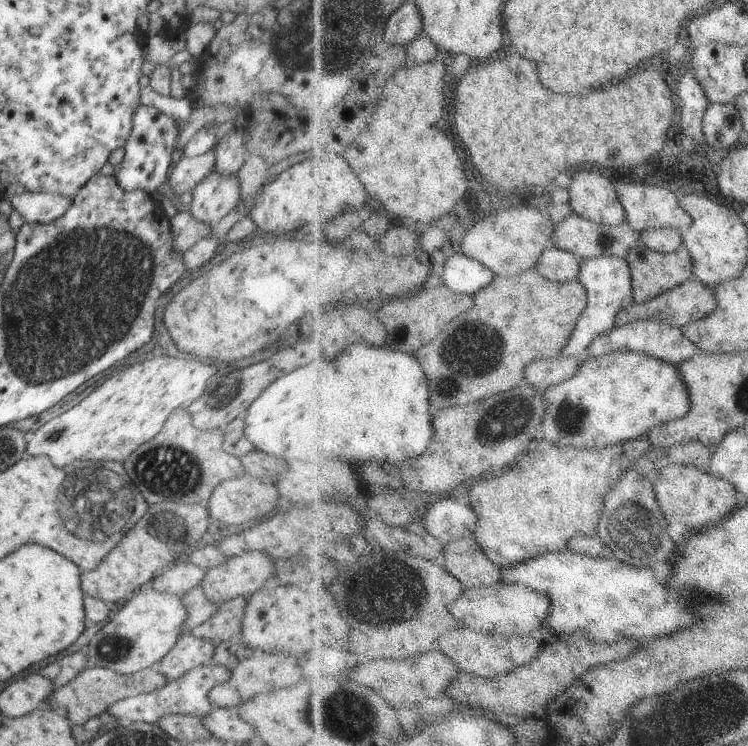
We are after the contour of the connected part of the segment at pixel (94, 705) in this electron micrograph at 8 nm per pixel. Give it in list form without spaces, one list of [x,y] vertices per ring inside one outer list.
[[[102,667],[86,668],[69,681],[67,685],[54,688],[52,694],[48,696],[47,702],[52,707],[60,707],[67,710],[67,717],[72,726],[83,725],[90,718],[100,716],[109,706],[123,699],[118,698],[116,700],[116,692],[120,692],[122,680],[126,680],[128,677],[128,675],[121,675]]]

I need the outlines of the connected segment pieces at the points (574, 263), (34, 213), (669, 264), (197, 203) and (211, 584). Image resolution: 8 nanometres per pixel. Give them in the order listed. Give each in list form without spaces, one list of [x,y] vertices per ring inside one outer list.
[[[552,243],[543,254],[537,269],[549,279],[556,282],[578,280],[584,261],[577,254],[561,249]]]
[[[22,193],[10,199],[11,206],[22,214],[26,223],[47,225],[70,208],[73,198],[58,193]]]
[[[641,243],[629,252],[628,260],[634,271],[635,302],[638,305],[658,298],[661,294],[683,285],[696,276],[695,258],[685,244],[678,252],[664,254]]]
[[[212,171],[194,188],[190,214],[199,221],[216,225],[241,202],[238,172],[224,176]]]
[[[246,551],[206,570],[202,592],[216,606],[245,597],[264,586],[274,574],[274,562],[260,552]]]

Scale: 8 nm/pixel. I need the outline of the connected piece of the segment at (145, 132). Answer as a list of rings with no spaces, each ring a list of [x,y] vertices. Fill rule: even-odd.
[[[140,105],[133,114],[133,127],[125,142],[125,155],[122,168],[116,176],[125,191],[143,190],[144,192],[164,192],[168,184],[168,170],[172,164],[172,152],[177,146],[179,136],[178,122],[162,113],[156,107]]]

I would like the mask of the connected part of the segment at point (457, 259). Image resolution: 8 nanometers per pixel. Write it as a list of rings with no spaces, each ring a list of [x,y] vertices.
[[[463,250],[448,258],[444,268],[444,284],[456,292],[467,295],[476,296],[497,277],[491,267],[468,256]]]

